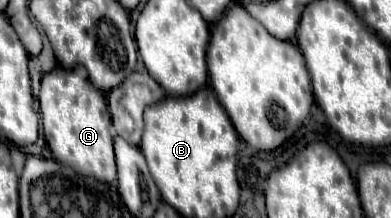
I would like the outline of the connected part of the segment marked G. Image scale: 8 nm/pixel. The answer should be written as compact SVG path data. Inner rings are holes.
M55 67L45 73L41 81L39 107L43 117L43 133L53 157L69 167L75 167L81 175L95 177L111 183L115 179L115 155L113 155L113 131L107 101L99 89L89 81L85 67Z

